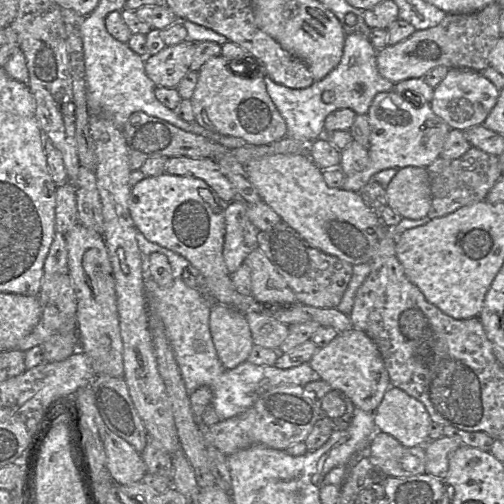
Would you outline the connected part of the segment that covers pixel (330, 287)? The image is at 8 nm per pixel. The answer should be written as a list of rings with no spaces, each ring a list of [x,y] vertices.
[[[280,222],[257,234],[257,248],[269,259],[288,287],[295,294],[298,303],[316,308],[336,308],[350,282],[352,265],[316,248],[311,247],[293,228]]]

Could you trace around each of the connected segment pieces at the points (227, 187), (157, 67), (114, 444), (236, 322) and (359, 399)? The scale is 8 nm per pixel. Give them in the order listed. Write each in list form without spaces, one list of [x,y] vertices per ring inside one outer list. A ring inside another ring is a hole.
[[[170,157],[166,162],[165,172],[171,175],[189,176],[203,180],[224,203],[232,202],[237,197],[235,188],[213,159]]]
[[[189,39],[165,46],[157,54],[144,58],[145,73],[156,87],[176,88],[189,71],[195,43]]]
[[[108,430],[104,449],[107,458],[106,468],[116,484],[140,482],[147,473],[141,454],[123,438]]]
[[[215,303],[210,309],[209,329],[224,368],[234,369],[247,361],[254,344],[245,315],[230,306]]]
[[[354,328],[337,333],[326,346],[317,349],[308,363],[321,380],[342,391],[354,407],[365,412],[374,413],[391,386],[376,344],[365,333]]]

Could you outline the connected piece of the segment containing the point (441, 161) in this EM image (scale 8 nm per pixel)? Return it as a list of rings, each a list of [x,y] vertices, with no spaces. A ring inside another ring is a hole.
[[[473,146],[457,159],[438,157],[426,170],[431,188],[431,207],[427,215],[430,220],[485,200],[489,191],[502,176],[498,157]]]

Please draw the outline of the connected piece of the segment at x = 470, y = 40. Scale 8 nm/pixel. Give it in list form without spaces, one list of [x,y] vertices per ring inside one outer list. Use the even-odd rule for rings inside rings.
[[[496,1],[473,13],[447,14],[437,26],[416,30],[407,39],[378,50],[377,70],[394,84],[407,79],[423,78],[439,66],[481,72],[490,66],[489,53],[502,36],[499,29],[500,11],[501,7]]]

